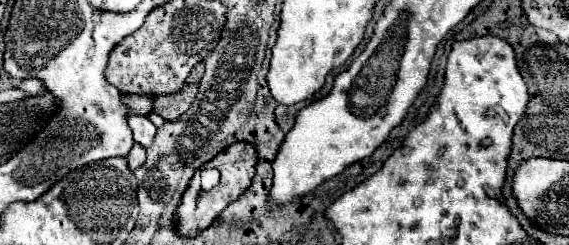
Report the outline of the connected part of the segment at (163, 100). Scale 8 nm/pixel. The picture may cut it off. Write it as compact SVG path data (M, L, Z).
M200 62L190 72L190 78L186 78L186 86L180 92L154 98L154 112L160 114L164 120L178 120L192 106L192 102L198 94L202 74L204 74L204 64Z

